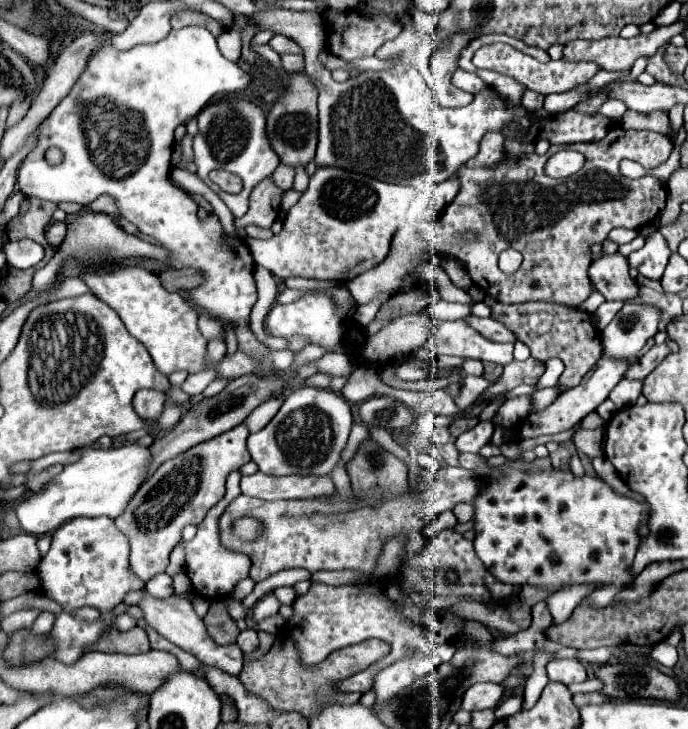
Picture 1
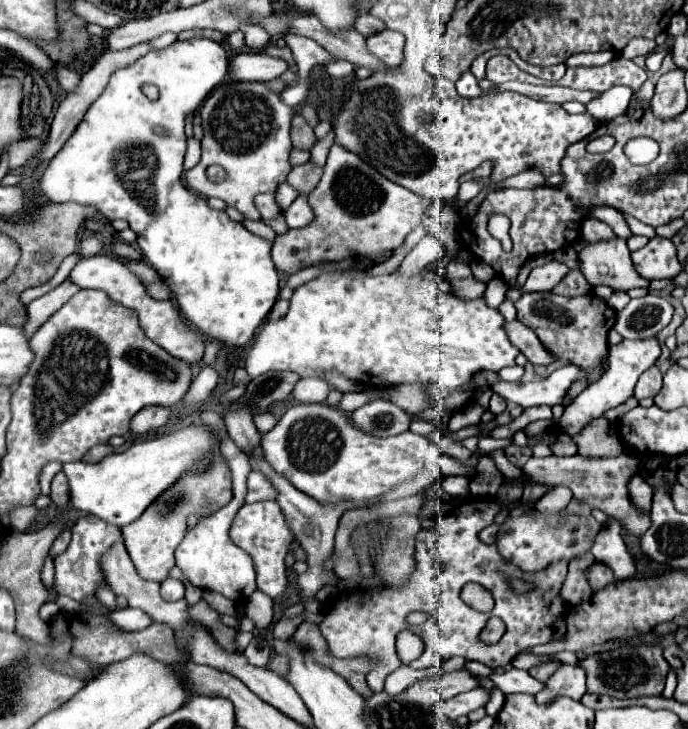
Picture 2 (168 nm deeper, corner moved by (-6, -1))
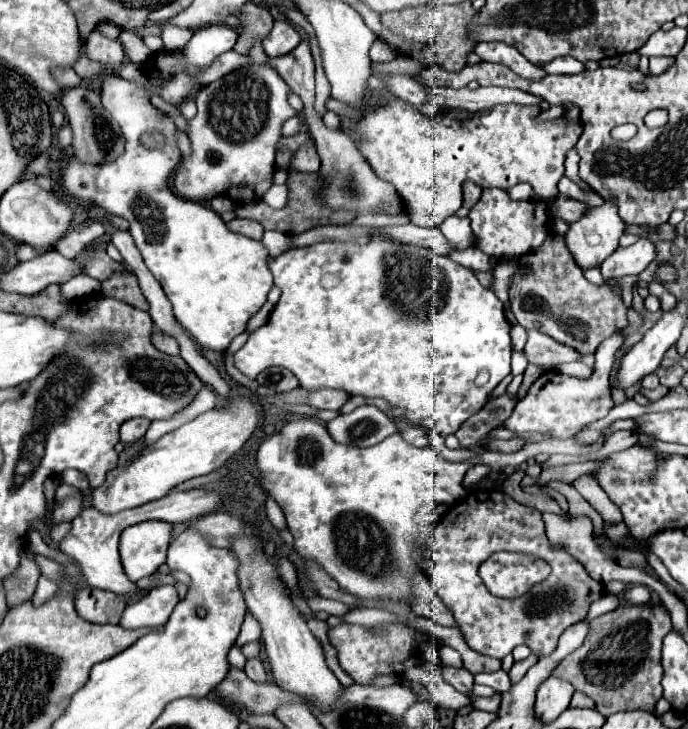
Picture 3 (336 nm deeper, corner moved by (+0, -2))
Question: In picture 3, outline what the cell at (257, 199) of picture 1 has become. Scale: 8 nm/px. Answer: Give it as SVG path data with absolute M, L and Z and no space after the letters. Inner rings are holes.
M235 218L231 222L227 222L227 228L237 232L237 234L243 234L243 236L249 236L253 240L261 240L263 236L263 226L255 220L243 220L243 218Z

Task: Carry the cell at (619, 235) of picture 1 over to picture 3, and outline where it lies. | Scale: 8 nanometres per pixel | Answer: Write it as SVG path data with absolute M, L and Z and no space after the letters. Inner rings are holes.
M571 150L571 152L567 154L567 160L565 160L565 176L567 176L567 178L571 178L575 184L579 184L579 188L593 192L593 190L591 190L591 186L589 186L589 184L585 184L585 182L577 176L577 164L579 164L579 156L577 156L577 152L575 152L575 150Z

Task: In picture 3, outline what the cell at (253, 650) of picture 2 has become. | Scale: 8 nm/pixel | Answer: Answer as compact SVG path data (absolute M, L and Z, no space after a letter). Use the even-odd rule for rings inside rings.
M249 658L249 660L245 662L245 674L247 674L251 680L259 682L259 684L267 682L267 672L265 672L265 668L263 668L261 658Z

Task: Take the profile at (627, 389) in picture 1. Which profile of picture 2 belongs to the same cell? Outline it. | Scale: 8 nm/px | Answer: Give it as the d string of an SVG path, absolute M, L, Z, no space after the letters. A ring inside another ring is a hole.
M651 367L647 369L639 381L637 381L637 387L635 387L635 397L637 399L643 399L643 397L655 397L659 391L661 391L661 385L663 385L663 375L657 367Z

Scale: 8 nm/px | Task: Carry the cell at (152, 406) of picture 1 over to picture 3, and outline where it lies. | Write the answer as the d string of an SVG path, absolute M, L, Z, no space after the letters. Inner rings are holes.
M133 418L133 420L127 420L123 426L121 426L121 442L135 442L135 440L141 440L149 428L151 420L147 418Z

